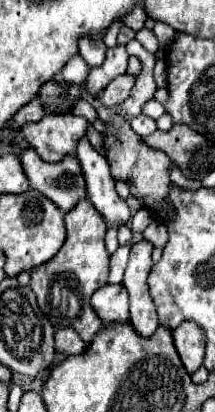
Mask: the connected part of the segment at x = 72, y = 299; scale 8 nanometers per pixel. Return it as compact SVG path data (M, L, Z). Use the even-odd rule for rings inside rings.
M79 200L75 208L65 214L67 240L61 250L45 264L31 270L31 290L37 296L39 308L51 320L55 328L71 326L85 344L89 344L99 332L101 324L95 316L89 298L95 290L105 286L109 274L109 254L105 250L105 232L103 220L89 204L89 200Z

